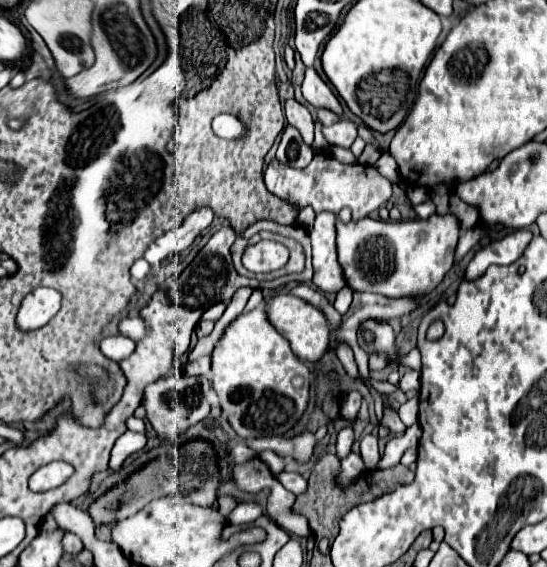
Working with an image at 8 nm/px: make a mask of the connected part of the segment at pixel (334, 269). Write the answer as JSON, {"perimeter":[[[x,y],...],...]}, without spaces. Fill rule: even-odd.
{"perimeter":[[[332,212],[316,214],[314,228],[310,230],[310,240],[314,256],[312,282],[322,292],[338,292],[346,282],[336,258],[336,216]]]}

